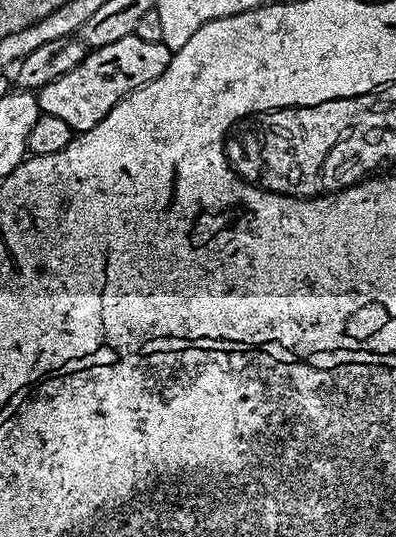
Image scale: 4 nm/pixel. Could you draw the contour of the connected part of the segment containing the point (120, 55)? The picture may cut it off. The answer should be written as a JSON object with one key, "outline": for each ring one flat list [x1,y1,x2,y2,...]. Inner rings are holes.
{"outline":[[125,36,120,42,112,42,103,48,87,51,84,62,68,74,60,74,56,82,37,89,38,111,41,114,52,114,68,122,68,126,77,134,92,130,100,118,116,106,132,90,160,78,168,66,172,53,168,46,156,42,144,42,139,36]]}

